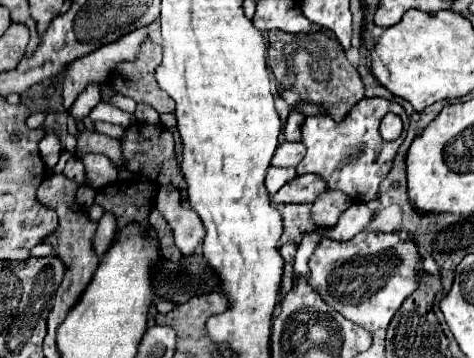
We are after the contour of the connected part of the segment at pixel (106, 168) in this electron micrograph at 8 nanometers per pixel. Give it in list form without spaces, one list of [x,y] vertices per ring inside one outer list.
[[[85,155],[83,163],[87,165],[87,187],[99,189],[105,187],[107,183],[115,183],[119,179],[117,167],[105,157],[105,155]]]

